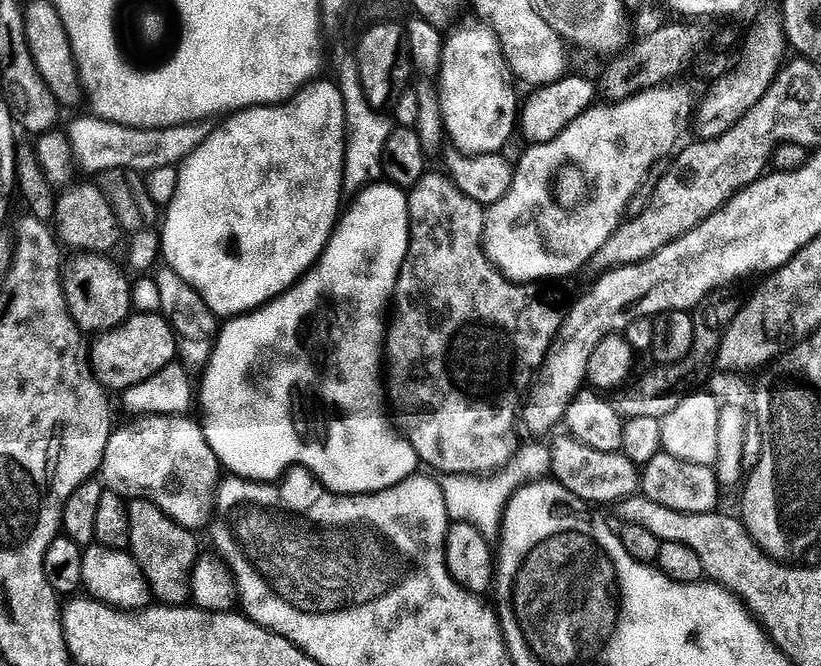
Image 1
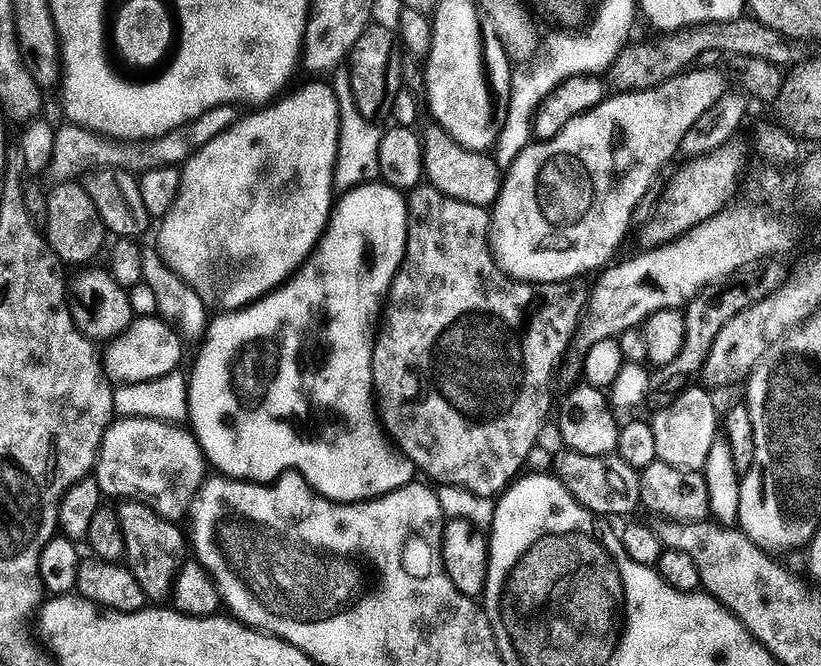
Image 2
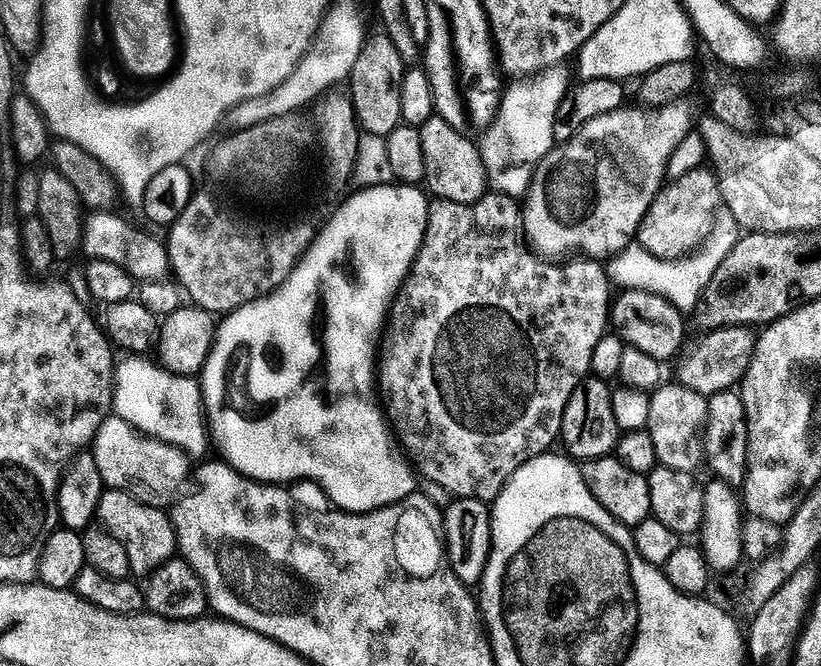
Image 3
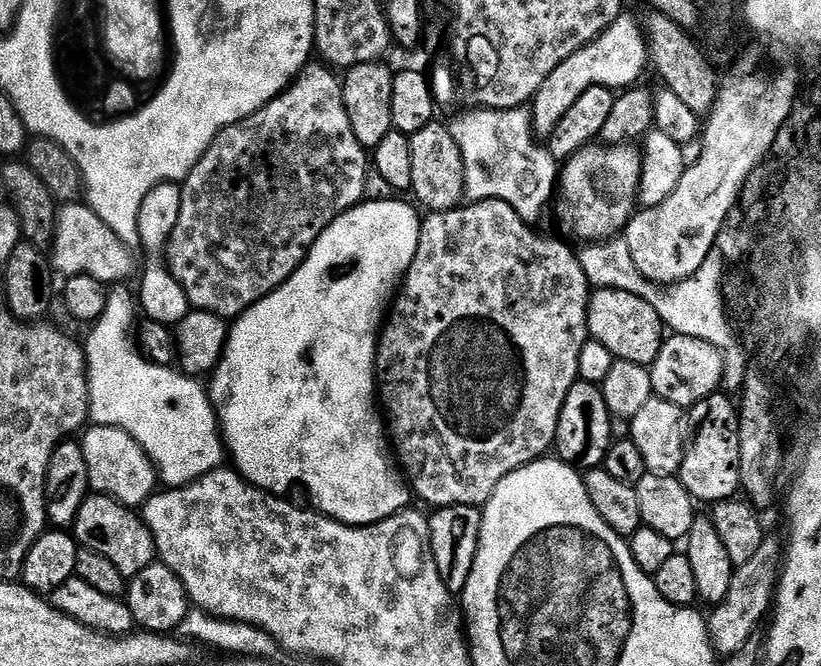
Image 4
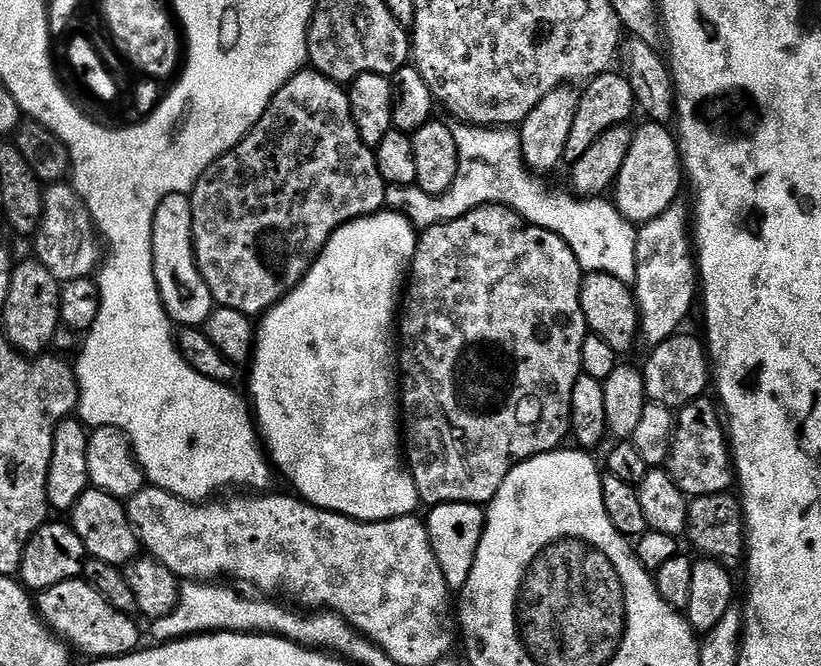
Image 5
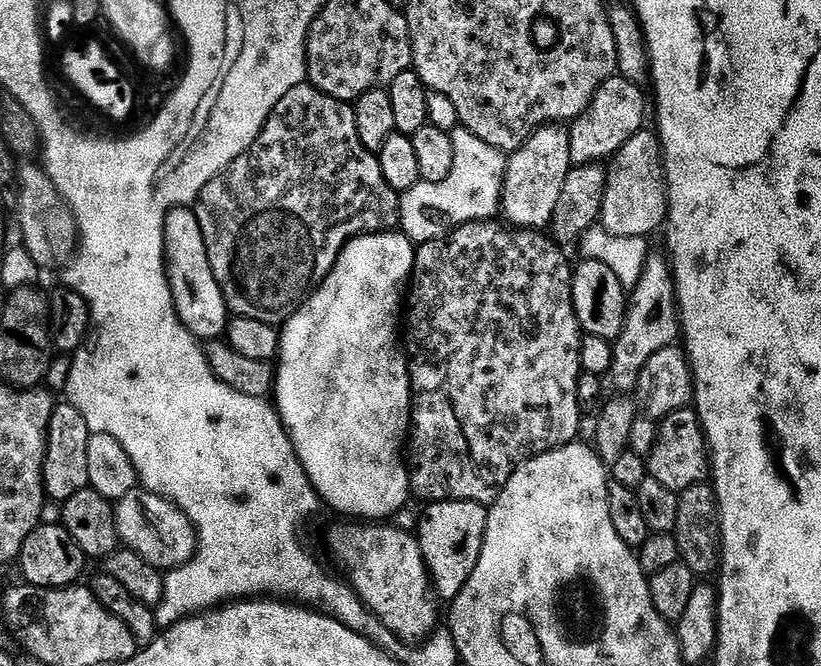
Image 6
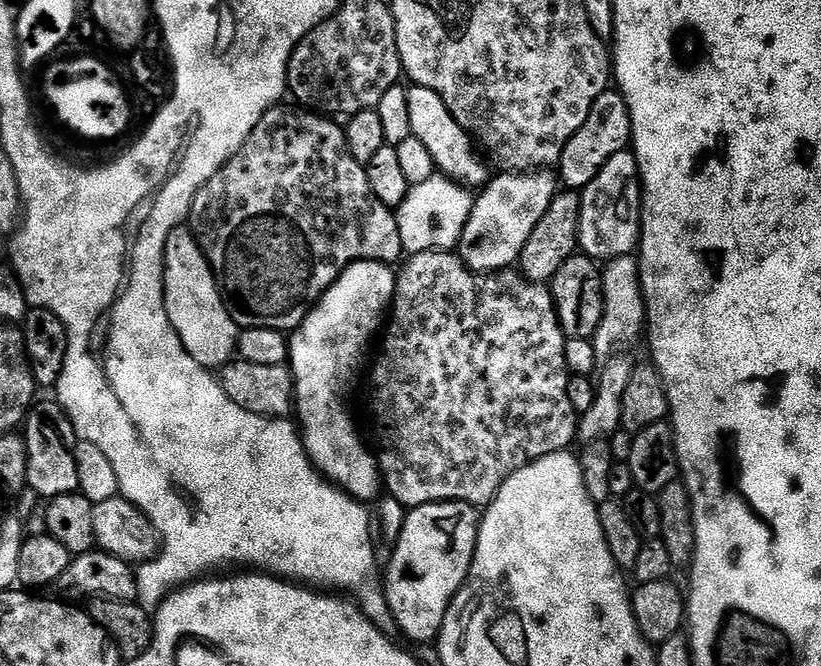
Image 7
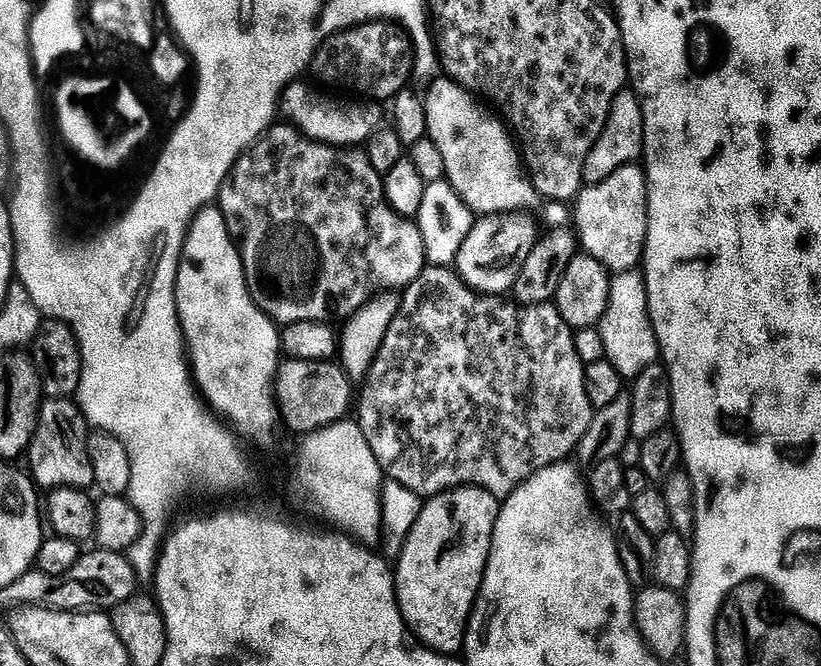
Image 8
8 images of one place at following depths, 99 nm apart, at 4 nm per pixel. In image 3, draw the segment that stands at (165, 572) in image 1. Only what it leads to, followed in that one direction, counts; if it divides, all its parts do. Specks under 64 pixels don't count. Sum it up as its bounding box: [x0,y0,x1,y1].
[98,490,177,578]

